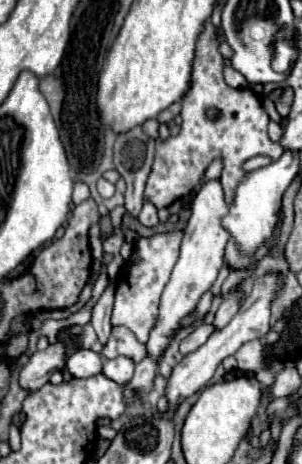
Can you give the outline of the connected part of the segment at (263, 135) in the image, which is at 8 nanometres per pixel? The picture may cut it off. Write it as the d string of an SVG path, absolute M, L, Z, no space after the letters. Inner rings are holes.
M207 20L203 32L197 38L195 48L195 62L193 62L193 84L187 96L183 98L181 108L181 132L177 136L169 136L167 140L159 140L159 124L155 118L147 120L143 124L143 132L147 136L153 136L157 148L155 148L155 160L151 166L151 174L145 186L145 200L149 200L155 208L167 208L175 200L181 200L187 196L193 186L203 176L205 168L219 158L223 162L221 172L221 186L225 192L225 200L231 202L235 194L235 186L245 176L241 170L241 164L247 158L253 156L269 156L273 162L281 158L283 148L277 142L271 142L267 136L267 124L269 116L259 104L259 98L247 90L235 90L229 88L223 82L223 56L219 54L217 46L223 38L215 34L213 24ZM215 106L221 110L221 116L217 120L209 120L205 116L207 108Z

